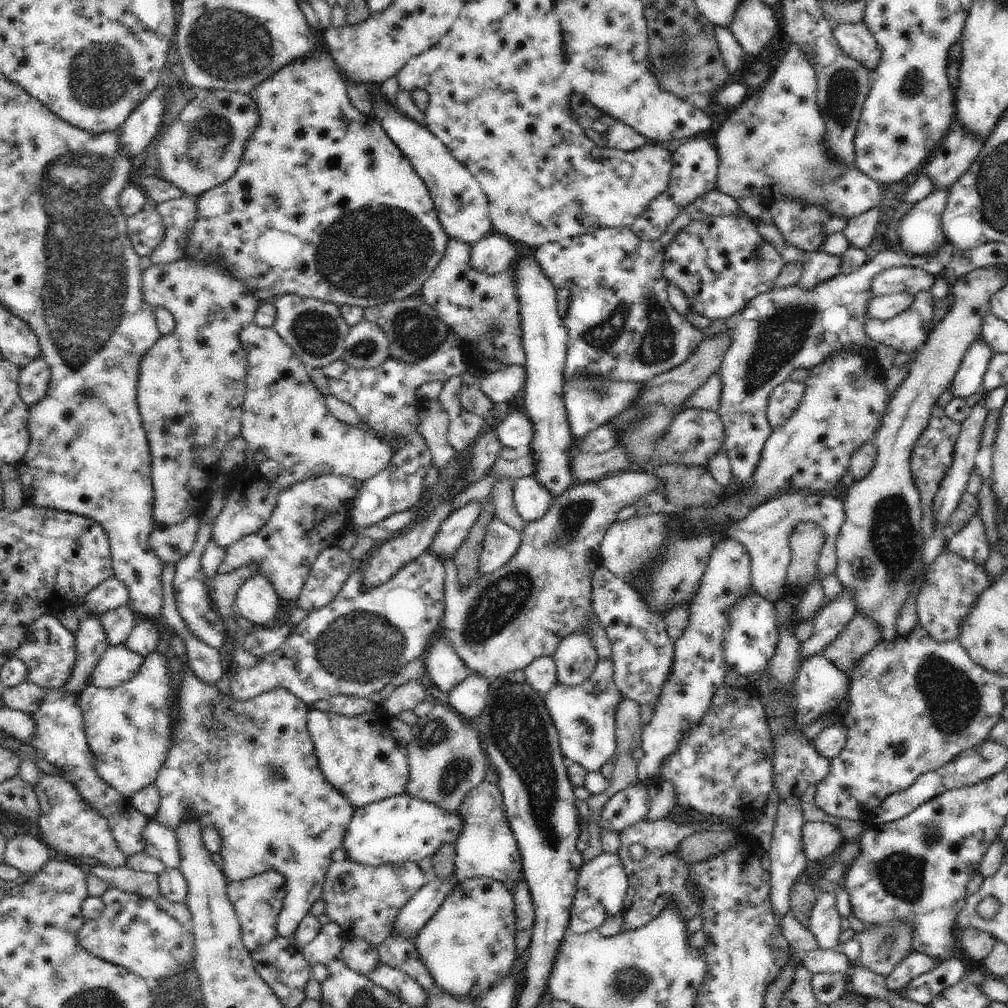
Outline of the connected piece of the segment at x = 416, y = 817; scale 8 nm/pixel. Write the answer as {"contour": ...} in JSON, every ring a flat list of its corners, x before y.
{"contour":[[406,793,357,808,351,818,342,846,351,861,369,867,404,864,431,857,444,843,454,843,462,830,458,813,447,813,438,805]]}

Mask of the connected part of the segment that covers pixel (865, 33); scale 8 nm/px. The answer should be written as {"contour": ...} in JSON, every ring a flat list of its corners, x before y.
{"contour":[[862,20,857,23,831,22,833,35,839,42,842,52,850,58,862,63,867,69,876,72,881,59,881,52,874,35]]}

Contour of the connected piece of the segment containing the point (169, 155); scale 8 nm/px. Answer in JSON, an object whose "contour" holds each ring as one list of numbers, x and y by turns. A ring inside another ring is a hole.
{"contour":[[200,89,169,126,156,148,162,165,161,178,195,197,224,184,240,166,247,138,258,123,256,103,250,95,224,89]]}

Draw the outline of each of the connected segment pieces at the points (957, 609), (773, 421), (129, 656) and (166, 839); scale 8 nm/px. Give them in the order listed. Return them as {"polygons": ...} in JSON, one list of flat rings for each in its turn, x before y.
{"polygons":[[[948,551,940,553,925,570,917,594,919,624,939,643,959,640,961,626,970,612,970,607,973,607,981,592,986,590,995,578,986,575,984,566,978,566,974,561]],[[788,378,770,393,766,416,772,428,786,424,788,419,795,414,802,402,806,385,805,382,791,381]],[[125,644,108,646,92,671,91,684,101,689,116,688,136,676,144,659]],[[150,819,143,830,143,839,155,846,158,856,166,867,178,869,181,863,177,836,174,830]]]}

